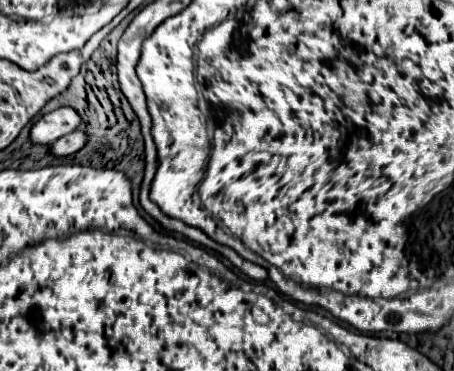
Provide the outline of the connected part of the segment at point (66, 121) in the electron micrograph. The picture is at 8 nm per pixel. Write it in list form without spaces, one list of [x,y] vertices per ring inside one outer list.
[[[58,108],[50,114],[44,114],[32,128],[30,128],[30,142],[32,144],[52,144],[54,140],[70,134],[80,124],[80,116],[72,108]]]

